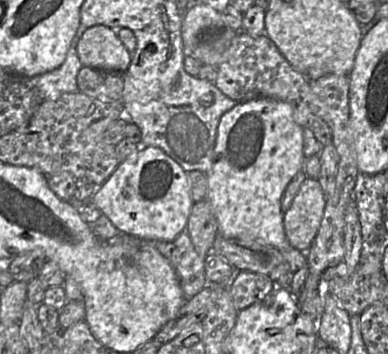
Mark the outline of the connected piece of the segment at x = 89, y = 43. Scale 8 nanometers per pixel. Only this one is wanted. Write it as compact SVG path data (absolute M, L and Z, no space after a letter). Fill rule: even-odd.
M104 25L92 26L83 33L77 53L83 66L104 71L125 73L132 59L117 31Z

